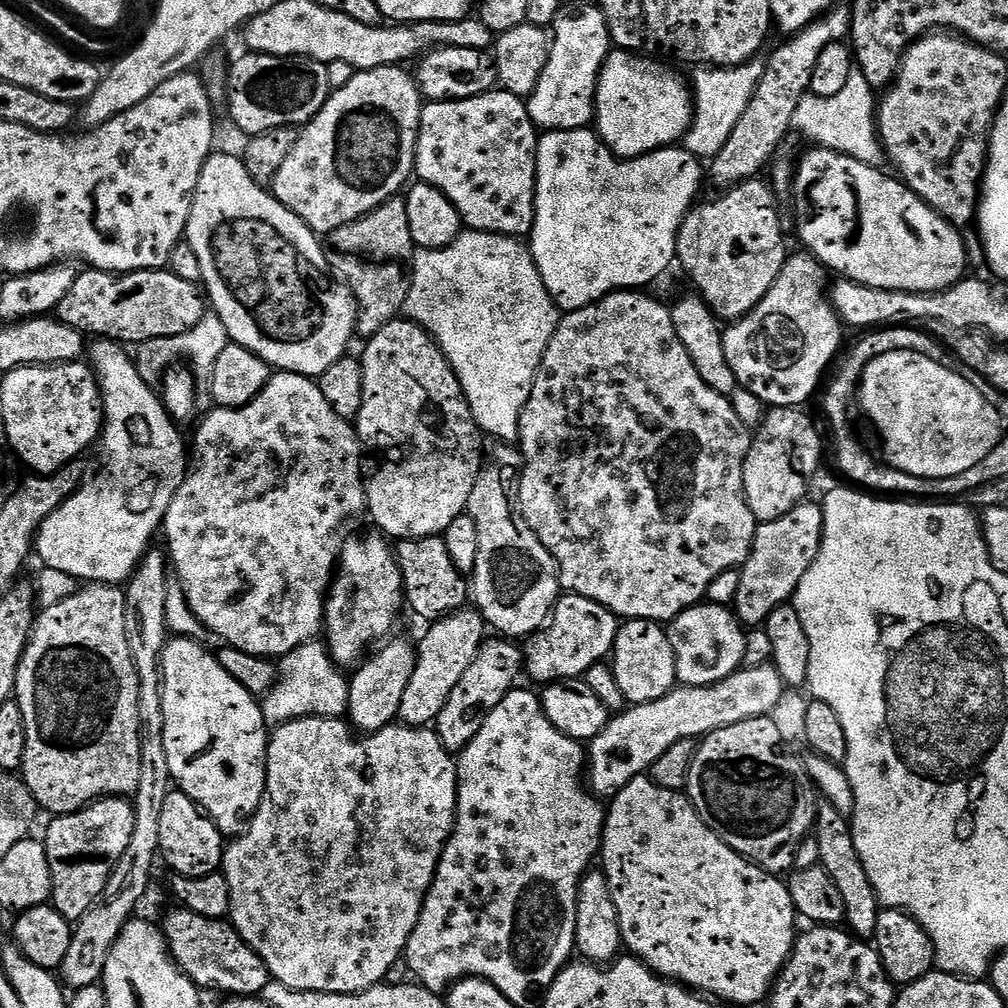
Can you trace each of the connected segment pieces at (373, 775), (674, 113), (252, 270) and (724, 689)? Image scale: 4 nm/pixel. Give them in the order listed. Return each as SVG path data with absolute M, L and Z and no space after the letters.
M307 716L279 725L269 735L266 786L260 809L248 823L248 829L225 847L222 875L230 886L230 923L236 927L240 937L260 955L262 962L266 962L271 979L282 982L282 986L290 986L290 990L330 994L364 992L383 981L386 970L402 957L414 926L418 926L424 899L434 882L444 844L451 838L456 825L456 786L460 783L456 766L453 753L442 746L440 735L432 726L412 728L397 722L387 724L377 732L359 736L347 719Z
M613 50L608 53L604 69L600 71L600 82L596 87L596 115L594 131L616 157L621 160L637 160L659 148L679 145L692 127L694 115L694 92L672 68L660 64L659 59L647 54L640 55L627 50Z
M213 151L208 161L202 166L202 174L198 178L196 193L192 199L192 209L188 219L186 242L198 254L198 262L202 266L202 288L210 301L211 311L220 319L222 326L226 326L229 341L240 344L246 350L250 350L258 358L265 360L269 368L282 372L297 372L299 376L319 378L324 375L334 362L345 359L348 343L352 336L357 335L356 330L356 300L352 297L351 290L344 283L335 279L332 274L332 265L328 263L328 253L321 237L298 218L285 204L278 202L278 198L272 195L267 187L261 186L250 178L243 159L239 155L231 156L228 152Z
M763 664L757 668L741 667L730 678L708 688L677 686L654 702L625 707L587 745L586 772L589 777L592 775L591 791L600 798L615 796L633 778L645 775L674 742L696 740L719 728L768 716L779 706L784 692L786 685L778 670L771 664Z

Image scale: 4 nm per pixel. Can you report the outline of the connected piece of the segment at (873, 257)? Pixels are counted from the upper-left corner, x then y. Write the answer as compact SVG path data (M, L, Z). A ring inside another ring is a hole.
M813 147L813 152L804 156L800 169L794 172L794 192L796 188L796 232L805 244L807 251L815 256L829 273L837 272L837 277L853 280L855 284L865 284L878 290L891 292L944 292L953 288L958 281L965 279L964 267L968 264L968 252L964 249L964 240L961 229L949 222L946 217L939 216L918 194L908 189L907 184L901 182L895 175L887 176L887 171L864 165L856 158L848 157L844 153L832 152L828 148Z

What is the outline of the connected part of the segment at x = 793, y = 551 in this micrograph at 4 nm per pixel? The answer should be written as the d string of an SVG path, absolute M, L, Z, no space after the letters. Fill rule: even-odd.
M805 502L790 510L790 514L782 514L774 522L760 524L756 529L756 537L752 543L752 552L748 561L739 569L740 582L738 594L734 601L734 611L740 617L740 623L745 626L762 626L783 604L789 603L798 590L798 582L810 570L814 558L818 558L818 550L824 541L824 509L819 503Z

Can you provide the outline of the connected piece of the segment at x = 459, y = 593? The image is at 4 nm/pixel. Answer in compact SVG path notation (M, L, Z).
M431 536L421 540L401 540L394 548L400 561L400 573L404 579L404 599L416 616L427 622L435 622L461 611L470 600L470 584L465 573L459 572L446 550L443 536Z

